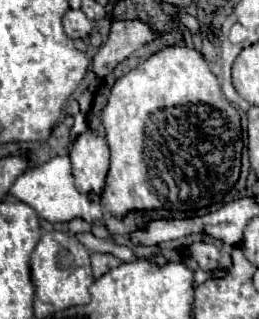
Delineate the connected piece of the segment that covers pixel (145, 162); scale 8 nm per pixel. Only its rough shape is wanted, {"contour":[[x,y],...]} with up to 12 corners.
{"contour":[[166,46],[102,110],[102,206],[196,212],[240,176],[204,56]]}

